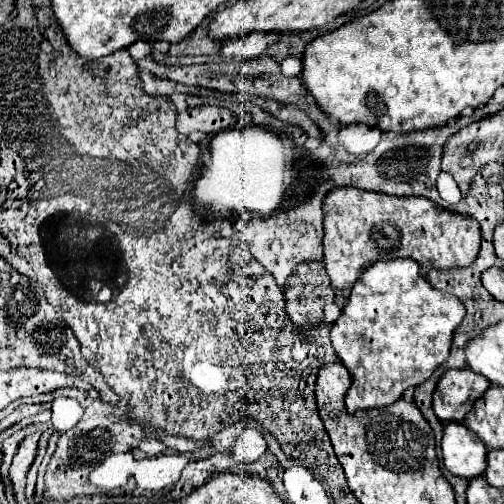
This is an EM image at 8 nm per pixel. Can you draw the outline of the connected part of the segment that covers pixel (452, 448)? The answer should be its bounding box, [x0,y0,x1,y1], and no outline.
[441,424,487,480]

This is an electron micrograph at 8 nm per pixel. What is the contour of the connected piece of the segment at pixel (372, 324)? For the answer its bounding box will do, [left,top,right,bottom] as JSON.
[331,260,463,412]

